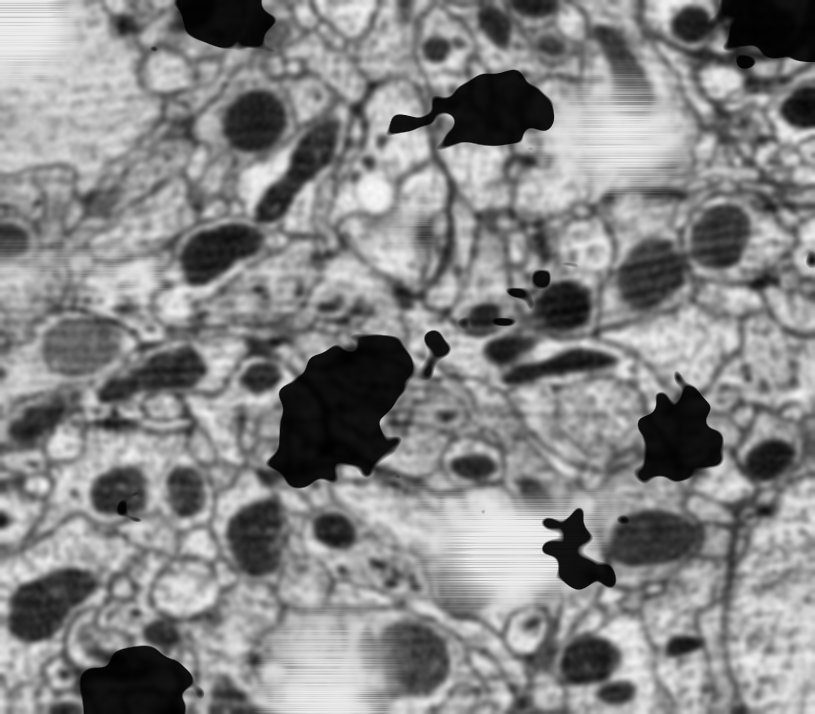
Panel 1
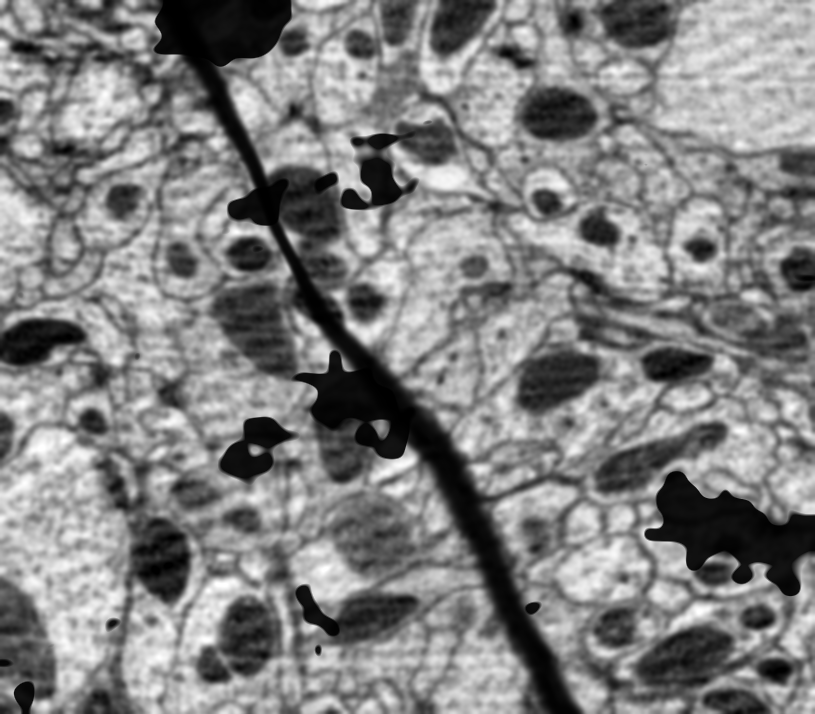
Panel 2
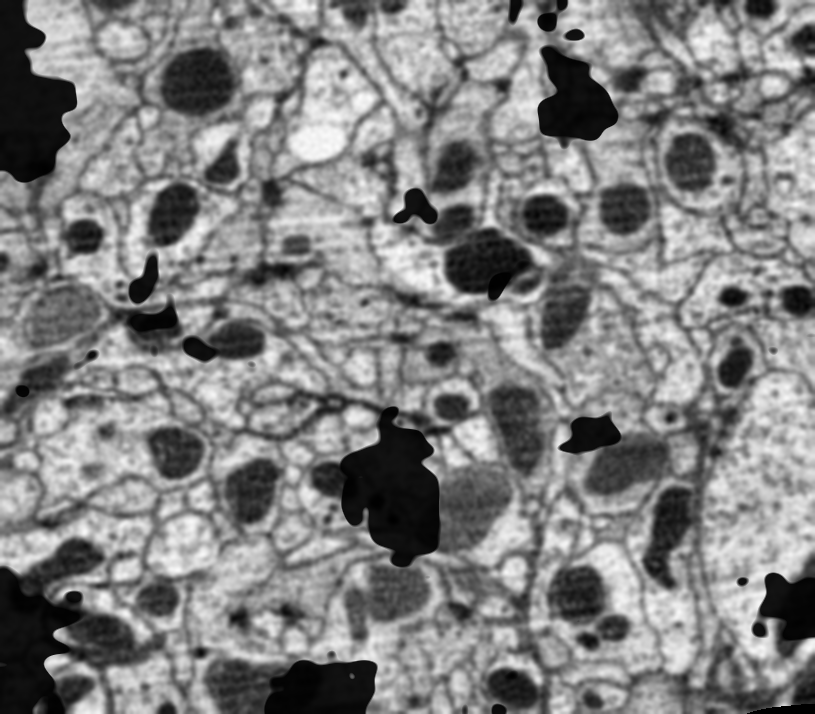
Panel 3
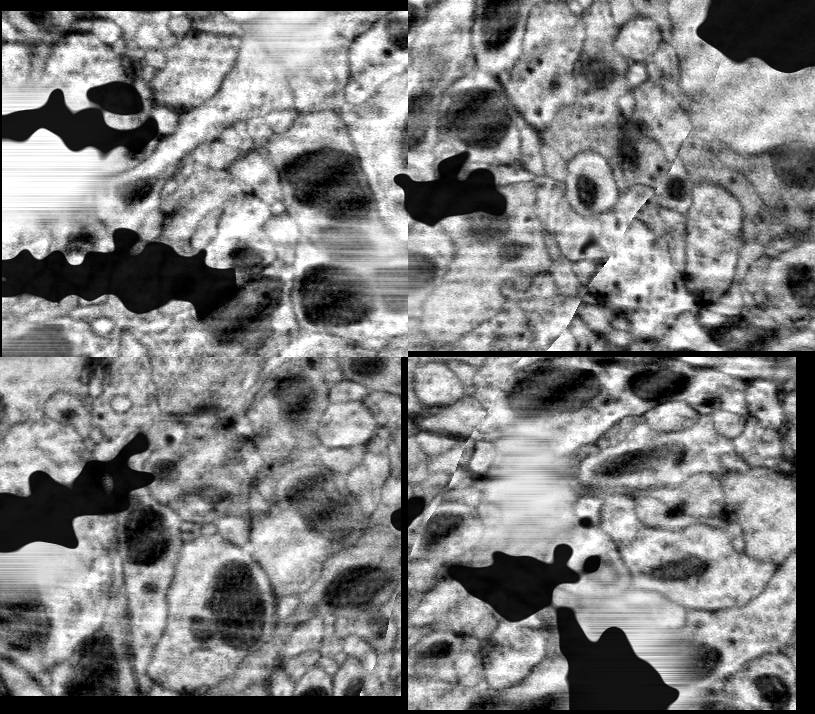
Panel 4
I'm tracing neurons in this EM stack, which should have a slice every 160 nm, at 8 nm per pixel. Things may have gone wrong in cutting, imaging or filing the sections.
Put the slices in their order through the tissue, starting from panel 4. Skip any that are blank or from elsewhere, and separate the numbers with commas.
4, 2, 3, 1

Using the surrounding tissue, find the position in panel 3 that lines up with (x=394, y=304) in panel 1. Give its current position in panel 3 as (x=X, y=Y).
(x=352, y=235)

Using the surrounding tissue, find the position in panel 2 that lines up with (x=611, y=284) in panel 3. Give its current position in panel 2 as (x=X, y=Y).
(x=210, y=322)

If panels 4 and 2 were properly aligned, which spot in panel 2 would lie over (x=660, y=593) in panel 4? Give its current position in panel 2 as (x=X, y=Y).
(x=669, y=589)

